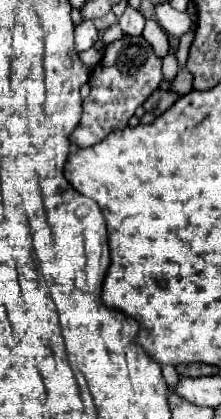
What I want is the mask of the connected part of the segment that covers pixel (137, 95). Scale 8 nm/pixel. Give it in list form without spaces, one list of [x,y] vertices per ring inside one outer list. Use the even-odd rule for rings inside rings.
[[[124,35],[110,43],[102,61],[90,71],[90,95],[84,99],[84,113],[78,127],[72,131],[70,141],[74,147],[90,147],[102,141],[108,133],[124,129],[134,111],[158,89],[162,83],[162,59],[154,53],[152,45],[142,37]]]

